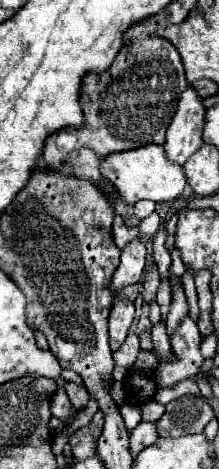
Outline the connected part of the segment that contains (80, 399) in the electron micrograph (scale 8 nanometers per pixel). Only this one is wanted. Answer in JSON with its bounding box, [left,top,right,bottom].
[64,382,90,410]

